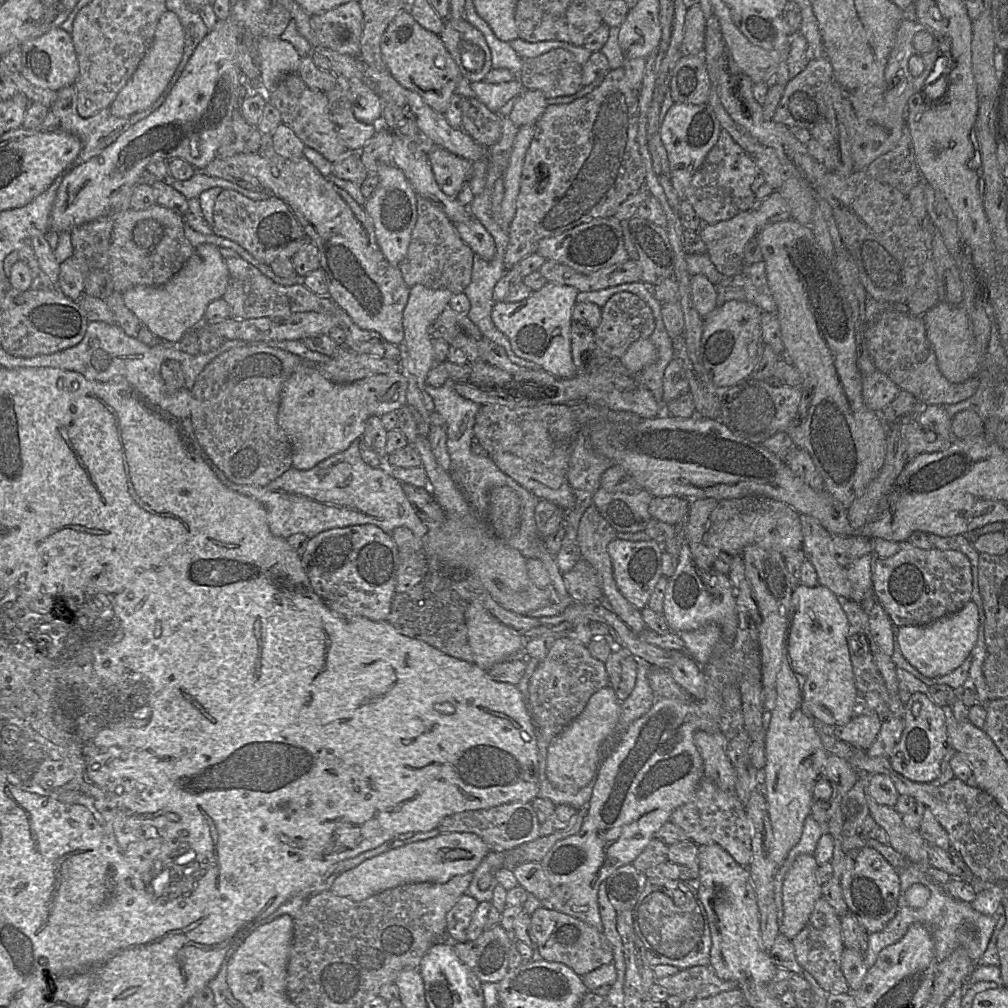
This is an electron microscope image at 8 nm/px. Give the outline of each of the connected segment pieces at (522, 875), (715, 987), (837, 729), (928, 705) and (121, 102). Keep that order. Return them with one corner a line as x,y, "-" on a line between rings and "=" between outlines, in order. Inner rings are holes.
540,862
522,863
512,871
518,885
541,901
541,907
552,909
552,904
548,901
551,886
=
698,965
663,978
656,978
655,984
662,986
669,995
679,996
683,1001
703,999
738,988
735,981
720,979
710,965
=
874,711
855,715
844,725
823,726
826,735
835,736
857,749
867,750
874,742
882,724
=
916,692
904,704
905,727
895,747
890,763
892,768
914,782
931,782
941,773
941,762
950,749
947,733
947,710
924,693
=
166,10
159,19
154,37
137,69
109,106
111,113
117,117
130,117
149,108
169,84
181,61
183,50
183,26
174,12

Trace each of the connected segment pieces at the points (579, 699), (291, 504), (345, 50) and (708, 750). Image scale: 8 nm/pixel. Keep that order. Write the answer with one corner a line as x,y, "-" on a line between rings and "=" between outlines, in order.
558,638
547,656
537,665
529,682
530,711
545,740
550,744
583,712
591,696
609,684
605,663
595,659
587,646
568,638
=
362,438
309,470
291,467
266,486
229,483
228,487
261,502
267,511
271,533
284,539
296,533
302,533
310,539
332,528
362,524
374,524
387,534
405,527
422,539
429,529
408,500
402,483
391,476
388,467
373,468
363,461
360,440
=
349,1
311,15
310,26
320,46
340,54
359,56
363,32
363,12
359,1
=
697,731
694,742
703,761
703,776
709,778
721,790
733,791
736,772
727,756
724,733

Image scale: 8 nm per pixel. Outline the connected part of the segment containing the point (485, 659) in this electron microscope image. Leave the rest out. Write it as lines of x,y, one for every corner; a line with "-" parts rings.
479,601
468,603
465,615
468,643
474,663
488,671
493,665
505,662
512,655
526,647
528,639
514,628
506,626
495,618

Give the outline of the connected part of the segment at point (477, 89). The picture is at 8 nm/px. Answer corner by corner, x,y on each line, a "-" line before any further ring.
518,78
504,83
471,82
470,88
478,101
493,113
496,113
510,99
517,97
524,91

